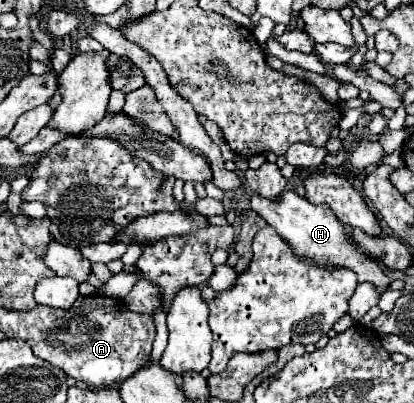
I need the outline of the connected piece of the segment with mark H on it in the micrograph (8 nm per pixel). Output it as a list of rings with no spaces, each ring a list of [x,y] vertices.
[[[284,190],[278,198],[264,198],[260,194],[250,196],[252,210],[262,216],[294,250],[296,254],[308,258],[318,266],[344,266],[358,274],[358,282],[372,282],[380,292],[390,284],[390,278],[370,260],[348,236],[348,228],[334,216],[334,212],[324,204],[312,204],[306,198],[298,196],[294,190]]]

